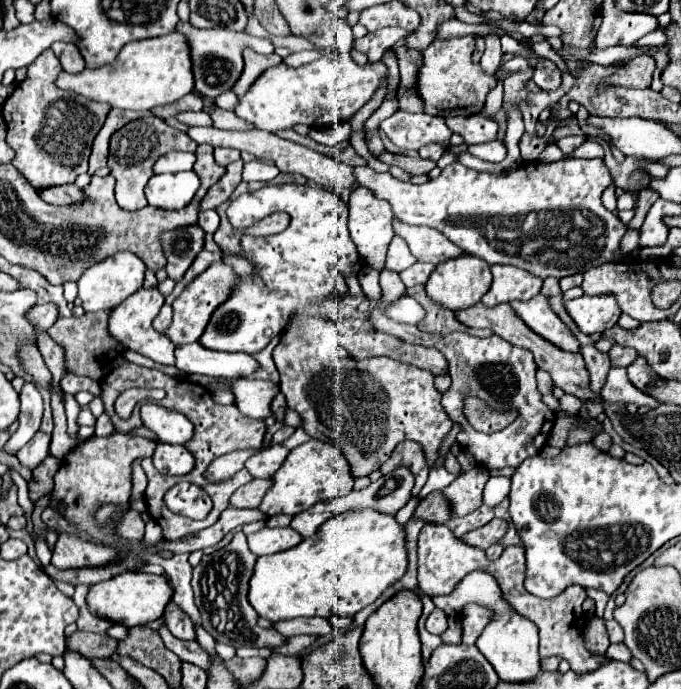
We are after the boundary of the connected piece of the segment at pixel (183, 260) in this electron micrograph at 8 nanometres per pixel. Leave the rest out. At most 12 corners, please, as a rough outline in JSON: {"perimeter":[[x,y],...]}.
{"perimeter":[[187,226],[165,232],[161,244],[167,274],[183,278],[203,248],[203,230]]}

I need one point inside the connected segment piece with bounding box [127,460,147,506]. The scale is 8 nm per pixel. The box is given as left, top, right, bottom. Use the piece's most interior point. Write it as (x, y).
(139, 479)

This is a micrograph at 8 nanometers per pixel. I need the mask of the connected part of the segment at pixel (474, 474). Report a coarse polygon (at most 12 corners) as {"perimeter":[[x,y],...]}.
{"perimeter":[[476,466],[441,490],[453,516],[483,504],[489,471]]}

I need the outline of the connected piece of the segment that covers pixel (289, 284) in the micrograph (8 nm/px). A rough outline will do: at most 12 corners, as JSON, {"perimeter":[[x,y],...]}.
{"perimeter":[[297,184],[233,200],[239,278],[199,338],[261,352],[293,312],[363,268],[337,194]]}

